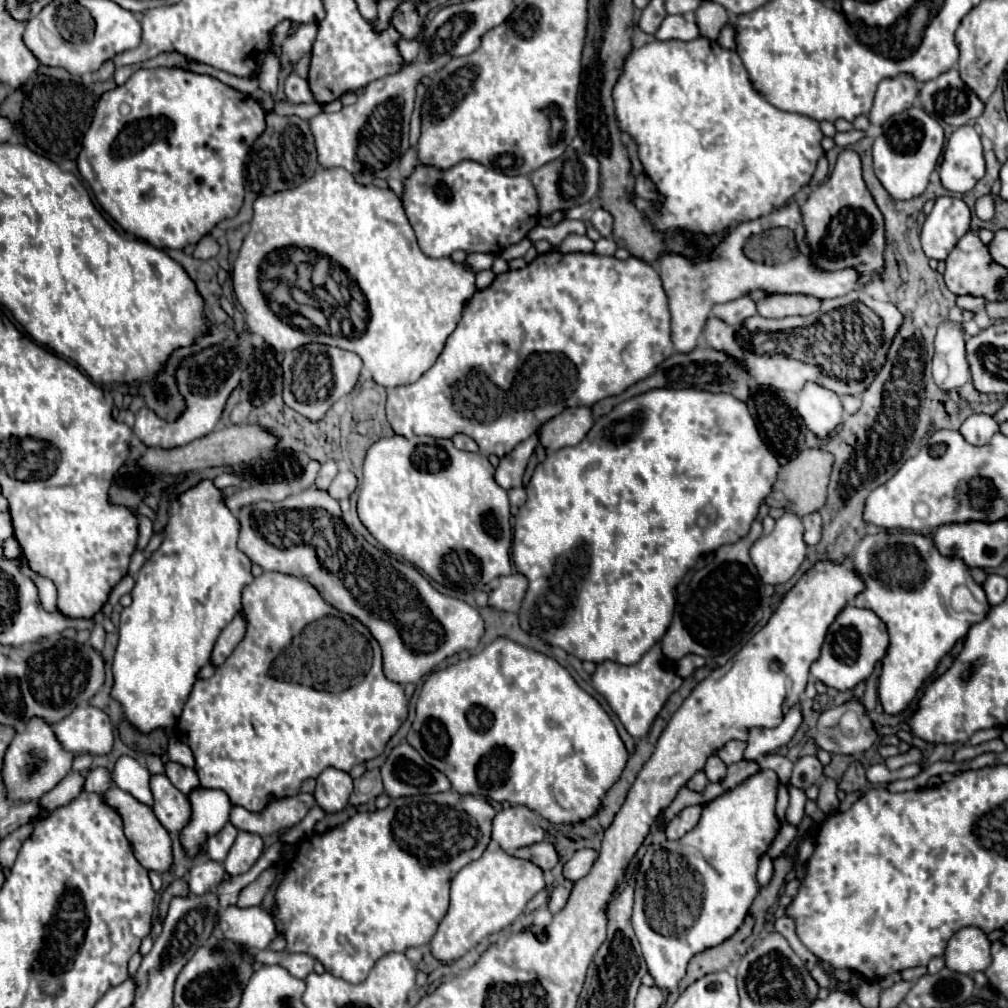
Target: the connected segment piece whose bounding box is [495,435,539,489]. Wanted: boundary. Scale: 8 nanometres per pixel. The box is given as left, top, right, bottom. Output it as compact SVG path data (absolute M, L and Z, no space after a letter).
M531 435L525 443L519 443L509 455L505 455L505 459L501 459L497 471L495 471L495 479L503 489L513 489L513 487L521 487L521 477L525 473L527 461L533 453L533 449L537 447L537 435Z

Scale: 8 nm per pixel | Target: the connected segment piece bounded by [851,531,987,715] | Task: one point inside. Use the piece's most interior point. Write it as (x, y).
(908, 583)

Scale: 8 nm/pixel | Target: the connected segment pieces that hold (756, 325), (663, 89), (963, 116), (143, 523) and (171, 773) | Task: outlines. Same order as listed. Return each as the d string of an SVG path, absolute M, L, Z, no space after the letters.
M855 289L847 295L825 299L817 313L805 317L763 319L755 315L735 327L709 317L703 337L709 347L741 359L759 385L797 393L807 381L813 381L837 395L861 395L883 367L901 325L903 315L893 303L877 301Z
M697 37L693 41L679 41L679 39L653 41L653 43L639 47L639 49L633 49L629 53L629 57L625 59L623 71L615 83L613 101L615 101L615 117L619 123L619 129L623 133L627 133L637 143L637 155L639 155L639 161L643 163L643 171L655 183L659 195L663 195L663 205L657 211L657 217L653 221L653 229L659 233L669 233L669 231L701 233L701 235L709 237L713 233L721 233L721 231L725 231L733 225L739 225L743 221L751 221L751 219L759 219L763 215L769 215L769 213L785 207L793 195L797 195L805 185L809 185L809 181L813 179L817 161L825 153L821 147L823 133L821 133L819 123L815 119L811 119L807 115L799 115L799 113L785 113L785 111L773 107L771 103L767 103L751 87L747 71L741 63L741 57L737 55L737 51L725 49L717 41L709 41L705 37Z
M949 69L923 83L919 87L919 101L929 115L951 127L961 127L971 117L979 117L985 107L977 95L973 95L973 91L961 83L955 69Z
M139 517L139 539L137 539L137 549L139 551L145 549L145 545L151 539L151 535L153 535L153 523L151 523L151 519Z
M169 761L165 765L165 775L169 777L169 781L183 793L189 793L191 789L195 789L199 785L199 779L197 779L197 773L195 769L189 769L189 767L183 767L181 763L173 763Z

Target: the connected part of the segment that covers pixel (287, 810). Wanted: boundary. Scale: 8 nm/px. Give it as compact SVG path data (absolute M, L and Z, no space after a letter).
M297 793L293 797L271 799L261 813L253 813L243 807L233 807L231 823L241 831L249 831L265 837L279 833L283 829L291 829L309 813L313 805L315 799L311 793Z

